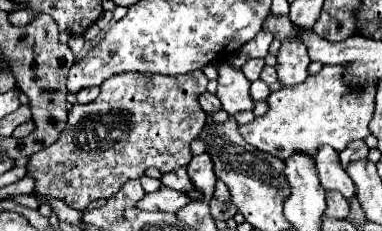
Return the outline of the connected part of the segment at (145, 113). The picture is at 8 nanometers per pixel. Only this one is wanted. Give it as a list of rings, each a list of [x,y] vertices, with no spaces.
[[[202,71],[186,73],[184,77],[164,77],[150,73],[120,73],[100,85],[100,95],[88,105],[76,103],[68,113],[68,127],[56,143],[34,153],[26,165],[26,175],[36,181],[36,191],[46,197],[56,197],[70,207],[84,211],[94,199],[112,197],[128,179],[140,179],[148,167],[158,167],[162,173],[188,165],[192,159],[190,143],[198,137],[206,123],[206,113],[200,109],[198,97],[206,91],[208,79]]]

